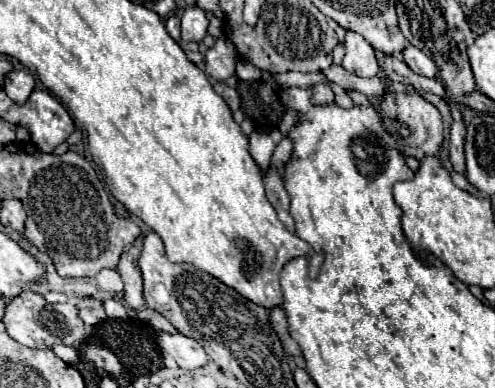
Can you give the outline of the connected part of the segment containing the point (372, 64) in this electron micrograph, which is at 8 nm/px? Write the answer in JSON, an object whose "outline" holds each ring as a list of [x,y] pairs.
{"outline":[[[356,32],[346,34],[346,56],[342,62],[342,68],[358,74],[362,78],[374,78],[378,74],[378,60],[374,56],[374,48]]]}

